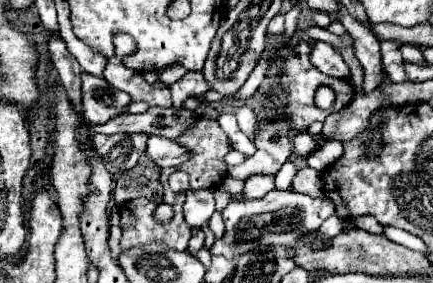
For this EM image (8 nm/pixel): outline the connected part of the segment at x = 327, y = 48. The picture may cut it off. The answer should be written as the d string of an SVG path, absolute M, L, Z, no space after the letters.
M322 41L314 43L312 63L326 75L332 75L338 79L350 79L350 69L344 63L342 55L328 43L322 43Z

